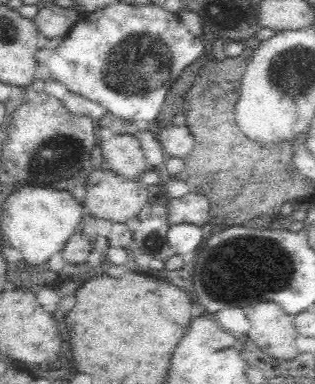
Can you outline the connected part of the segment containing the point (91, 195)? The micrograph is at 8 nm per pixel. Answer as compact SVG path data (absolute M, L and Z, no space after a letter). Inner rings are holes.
M99 167L87 171L87 178L84 186L86 188L83 197L83 208L86 214L91 214L96 218L109 219L112 222L125 222L129 218L137 216L145 203L148 202L147 188L141 186L136 179L129 179L127 176L117 174L113 168Z

